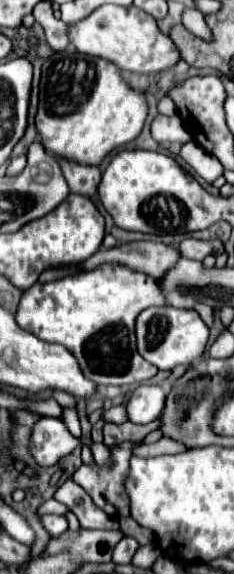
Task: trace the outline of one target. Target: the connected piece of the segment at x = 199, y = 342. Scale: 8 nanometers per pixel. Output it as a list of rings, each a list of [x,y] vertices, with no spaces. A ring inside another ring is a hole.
[[[148,308],[136,320],[138,352],[144,360],[154,364],[158,370],[172,370],[176,366],[190,366],[194,360],[206,354],[210,328],[204,324],[196,310],[188,308]]]

